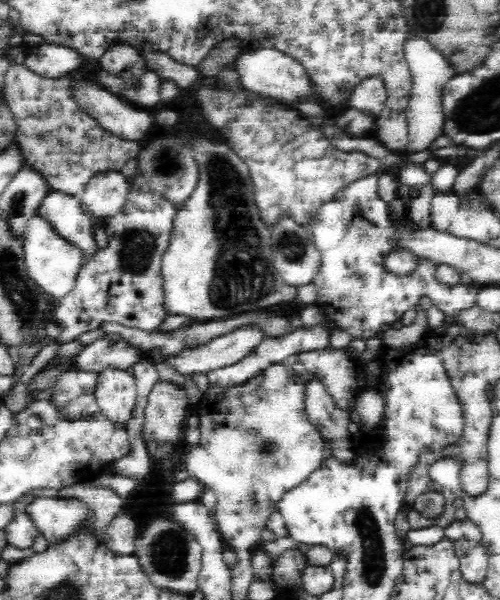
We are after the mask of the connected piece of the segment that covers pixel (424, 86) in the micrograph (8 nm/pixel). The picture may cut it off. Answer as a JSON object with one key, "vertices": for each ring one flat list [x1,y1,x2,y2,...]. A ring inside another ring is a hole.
{"vertices":[[411,32,410,37,406,39,404,50,413,80,412,98,406,113,408,125,406,151,417,153,417,151,431,147,431,143,437,137,444,135,445,114,441,109,442,95,447,82,457,75,457,70,440,51,430,44,424,35]]}

